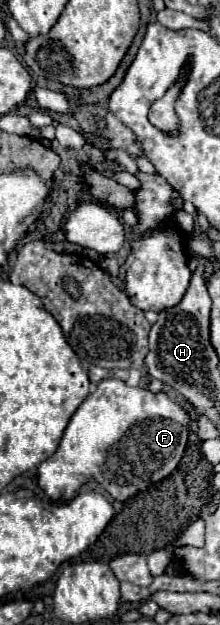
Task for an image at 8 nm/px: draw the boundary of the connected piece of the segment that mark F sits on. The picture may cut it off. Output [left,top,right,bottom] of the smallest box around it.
[37,379,187,501]

